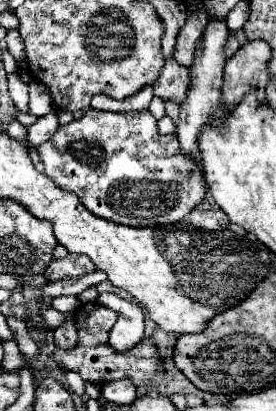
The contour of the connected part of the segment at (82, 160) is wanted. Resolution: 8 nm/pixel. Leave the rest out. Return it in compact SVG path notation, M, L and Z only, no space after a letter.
M89 109L81 119L61 125L61 133L55 133L51 141L37 147L39 157L49 175L61 189L79 195L81 203L97 217L127 225L127 227L157 227L179 223L189 209L195 209L205 199L205 179L201 173L193 173L193 161L181 157L179 141L175 135L161 135L157 131L157 119L149 111L111 113Z

